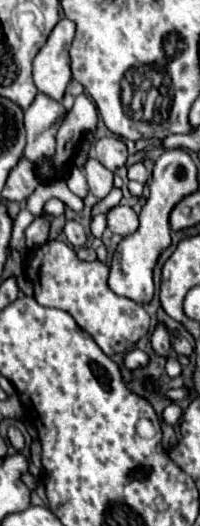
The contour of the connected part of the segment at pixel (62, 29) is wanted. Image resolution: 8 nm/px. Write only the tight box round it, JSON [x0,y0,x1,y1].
[34,18,76,102]

